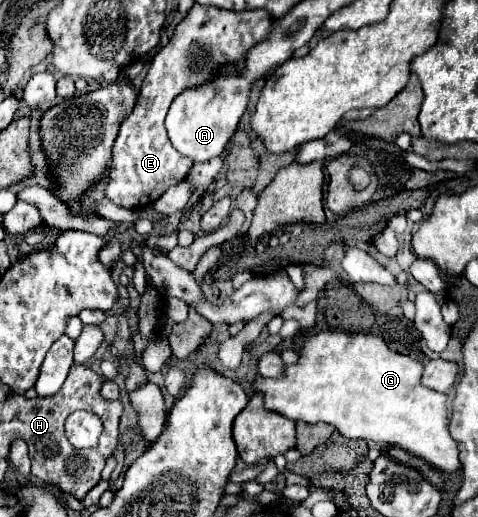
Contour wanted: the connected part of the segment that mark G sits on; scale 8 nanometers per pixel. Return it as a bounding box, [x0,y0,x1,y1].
[256,332,462,474]

